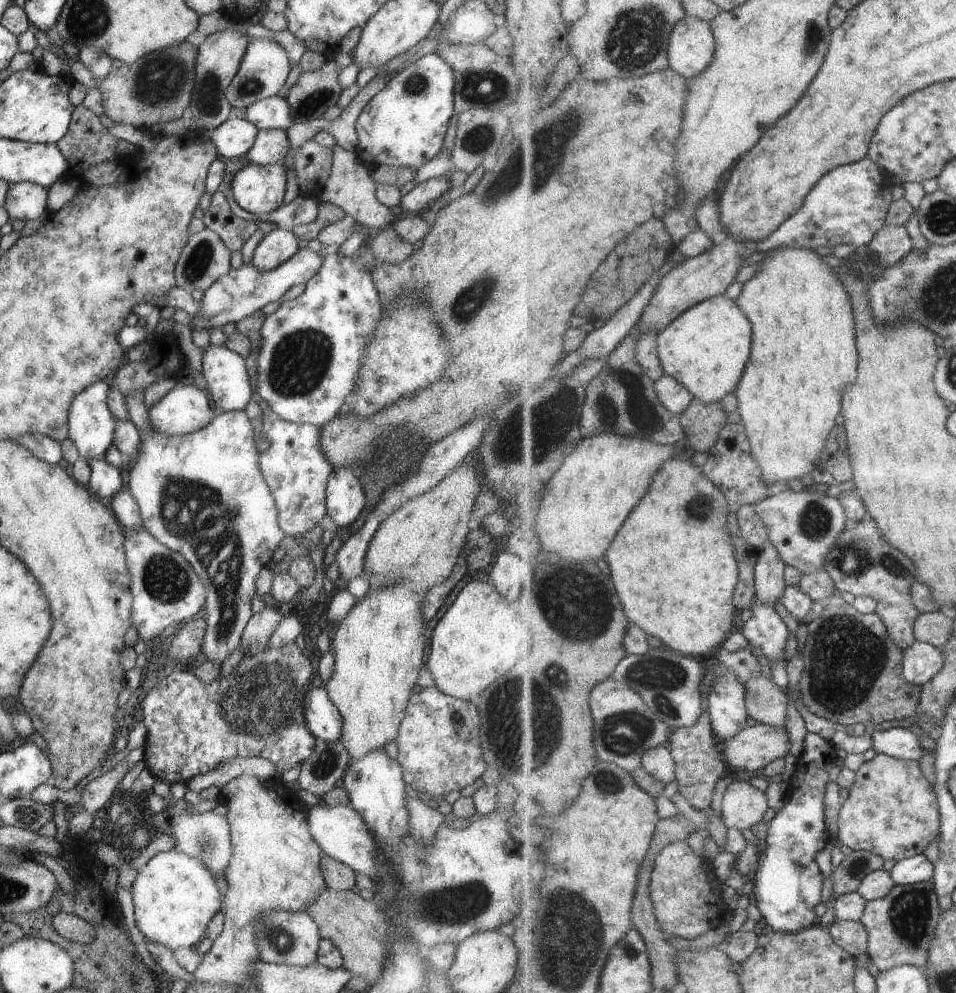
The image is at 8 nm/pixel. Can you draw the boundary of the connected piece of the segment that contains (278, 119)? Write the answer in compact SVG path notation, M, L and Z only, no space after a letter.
M276 95L259 100L245 109L245 119L257 130L283 130L293 124L285 100Z

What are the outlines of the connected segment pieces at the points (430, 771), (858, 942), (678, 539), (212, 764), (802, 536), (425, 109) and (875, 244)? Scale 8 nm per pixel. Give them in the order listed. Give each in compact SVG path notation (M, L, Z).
M435 686L431 688L416 689L407 700L405 715L397 728L397 736L394 742L397 745L397 763L402 771L403 783L411 786L417 792L429 794L429 796L443 797L451 791L460 791L470 786L480 778L485 769L485 760L479 748L477 740L477 724L479 716L475 706L471 704L473 699L460 700L442 694Z
M835 919L829 930L833 940L847 953L857 958L866 955L868 950L868 932L861 921L843 921Z
M669 458L665 462L665 466L661 468L661 472L655 474L655 480L651 482L651 488L649 488L647 496L641 500L641 504L637 504L637 508L633 510L633 516L629 516L629 520L623 524L621 532L617 534L617 540L613 540L613 544L611 544L609 552L607 552L607 560L609 560L611 570L613 570L613 582L617 586L619 596L621 596L621 602L623 602L623 608L627 612L627 618L631 622L635 622L637 626L645 628L647 634L653 634L653 637L659 638L662 646L669 646L671 650L675 650L675 652L679 652L683 656L689 656L698 660L711 656L711 650L721 647L723 642L729 638L729 634L733 632L735 588L740 584L740 568L739 564L737 564L731 534L729 534L729 526L727 526L729 510L729 502L725 498L725 494L705 476L701 467L695 466L691 461L681 460L681 458Z
M294 642L287 644L287 646L283 646L283 648L266 647L263 648L261 652L243 655L229 675L222 676L218 674L211 681L200 680L186 667L173 667L169 669L168 673L159 679L155 688L143 698L143 702L139 705L139 721L143 722L147 730L145 743L142 747L145 768L154 778L170 786L173 783L185 784L185 782L195 776L203 776L203 774L209 773L209 770L219 768L223 762L227 762L227 760L231 760L231 758L260 757L261 759L271 762L273 766L276 766L279 774L288 771L297 764L303 764L303 762L311 756L313 746L316 744L316 739L313 737L313 734L311 734L307 726L305 726L305 714L303 713L303 710L305 710L303 698L305 698L307 690L311 688L309 684L311 684L311 664L309 664L309 660L303 656L301 650L295 646Z
M811 487L801 492L788 488L782 494L755 500L752 505L767 526L769 541L775 544L786 566L797 568L802 576L825 571L827 556L848 524L839 498L827 494L824 487Z
M435 52L401 68L385 86L365 100L355 120L357 147L353 153L370 170L375 167L418 169L441 149L453 114L453 72Z
M889 224L879 230L868 248L871 248L871 252L875 252L877 264L885 267L896 266L914 250L911 236L907 234L905 226L889 226Z

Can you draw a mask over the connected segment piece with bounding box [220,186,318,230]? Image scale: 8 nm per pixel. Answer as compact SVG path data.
M221 186L220 191L227 199L231 213L237 216L237 218L241 218L241 220L247 220L247 222L258 220L258 222L269 222L279 228L291 230L293 226L311 223L317 217L318 201L313 195L299 193L289 203L280 205L273 211L252 214L237 206L235 200L233 200L230 188L223 188Z

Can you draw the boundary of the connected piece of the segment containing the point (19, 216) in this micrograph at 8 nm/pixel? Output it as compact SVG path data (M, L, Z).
M27 181L9 183L3 208L12 220L35 220L46 213L47 189Z

